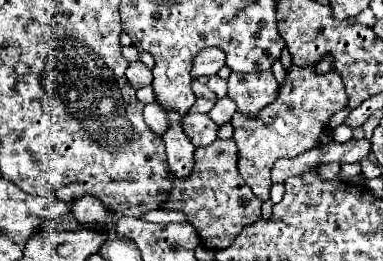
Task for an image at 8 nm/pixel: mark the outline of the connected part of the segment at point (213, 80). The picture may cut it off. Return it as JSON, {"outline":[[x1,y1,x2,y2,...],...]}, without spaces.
{"outline":[[217,75,209,77,207,87,217,95,217,99,223,99,223,97,227,95,227,81,223,81,223,79,221,79,221,77,217,77]]}

